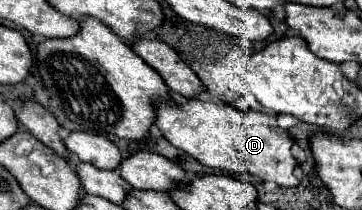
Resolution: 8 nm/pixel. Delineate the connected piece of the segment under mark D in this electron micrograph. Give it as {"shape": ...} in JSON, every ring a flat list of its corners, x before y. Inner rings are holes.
{"shape":[[191,98,185,104,177,104,175,100,159,102,157,126,175,148,187,152,207,168,251,174,263,182,275,182,281,188,299,186,299,178,293,174,297,166,297,160,291,154,293,138,287,130,277,126,277,118,271,114,241,112,235,106]]}

